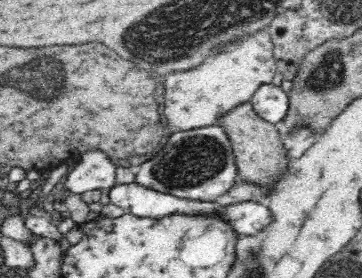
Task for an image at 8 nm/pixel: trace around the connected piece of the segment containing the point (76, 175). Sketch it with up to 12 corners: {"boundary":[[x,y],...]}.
{"boundary":[[87,152],[63,184],[71,194],[111,190],[116,161]]}

